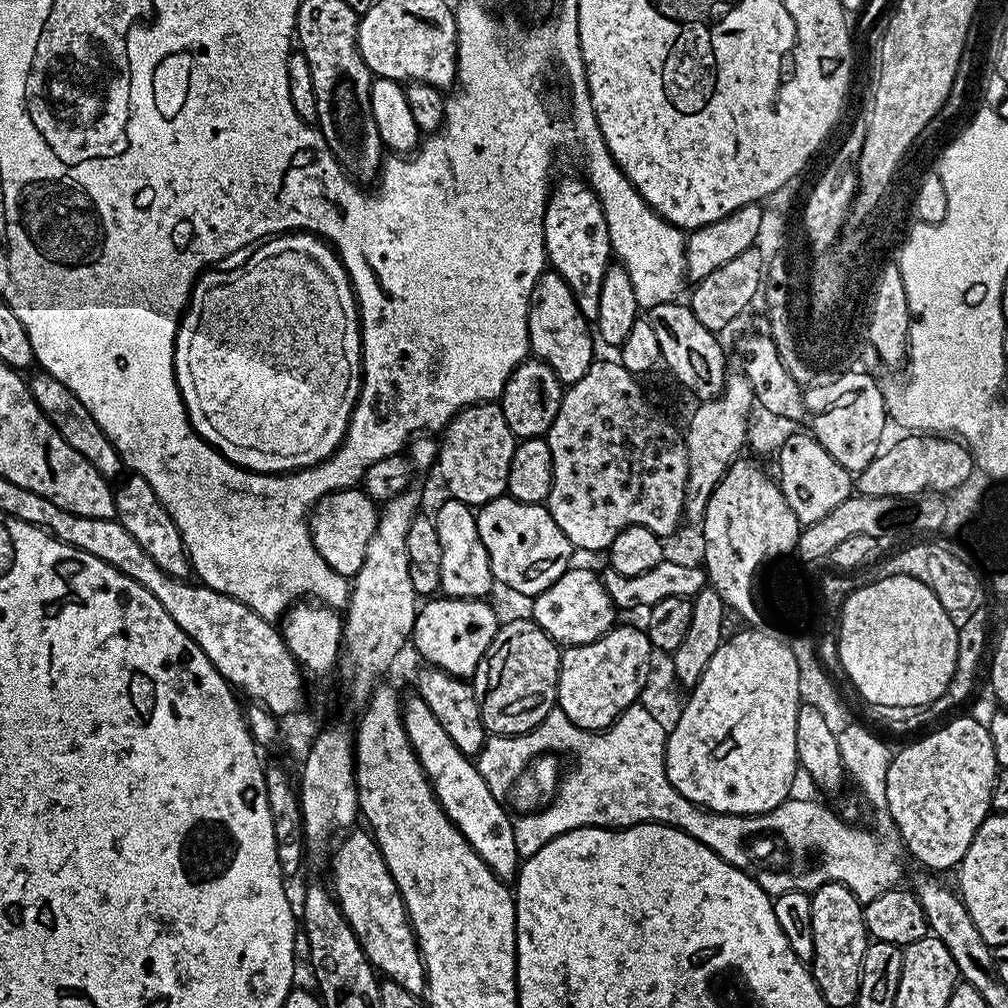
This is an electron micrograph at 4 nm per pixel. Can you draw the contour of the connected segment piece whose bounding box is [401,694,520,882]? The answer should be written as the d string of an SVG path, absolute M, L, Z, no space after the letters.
M419 694L405 699L402 704L403 726L416 757L423 767L428 781L435 790L436 800L456 828L471 844L471 848L497 877L508 882L519 871L520 857L514 841L515 823L498 802L497 793L492 792L482 778L475 763L458 750L442 724L435 718L427 702Z

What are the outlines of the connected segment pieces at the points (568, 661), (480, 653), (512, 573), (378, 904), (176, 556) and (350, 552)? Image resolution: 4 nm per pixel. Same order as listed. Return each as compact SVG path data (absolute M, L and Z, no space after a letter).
M614 626L604 635L589 644L573 644L565 647L560 654L560 677L556 687L558 707L579 728L588 732L602 732L625 712L631 704L637 703L643 687L646 686L650 670L650 656L653 650L647 631L640 628L620 628Z
M441 595L428 598L419 605L410 637L411 647L416 647L425 665L440 668L451 676L475 677L480 659L486 654L502 623L494 609L484 598L463 600L457 596Z
M505 494L479 505L476 525L478 538L482 538L482 546L486 546L488 551L493 581L497 585L505 584L520 596L535 598L542 590L558 582L573 563L572 543L566 534L562 534L558 522L554 522L544 504L518 502Z
M349 831L343 837L345 840L335 845L336 853L335 848L331 853L331 891L340 905L340 913L354 930L366 958L377 973L402 986L402 990L420 996L426 988L424 960L420 957L420 945L408 921L404 899L382 858L375 836L367 831L356 831Z
M135 474L129 477L121 488L115 489L115 519L119 520L122 526L126 526L130 534L134 534L134 542L138 542L138 546L142 546L142 550L146 550L146 554L150 554L150 558L154 558L154 562L158 562L158 566L166 570L166 574L187 577L190 572L188 551L182 542L182 534L174 518L170 518L170 514L164 508L162 501L154 494L150 482L146 482L146 478Z
M360 486L333 490L321 495L319 499L316 509L310 512L314 546L335 572L349 578L354 577L358 570L362 570L362 562L366 562L370 538L374 538L374 530L380 521L378 504Z

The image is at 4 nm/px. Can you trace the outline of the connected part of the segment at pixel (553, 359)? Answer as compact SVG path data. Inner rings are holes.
M541 272L528 305L528 343L531 355L550 365L561 385L576 384L578 378L582 378L582 374L586 374L586 370L592 365L594 353L591 339L593 340L589 321L578 310L576 295L570 290L570 286L566 286L557 272Z

